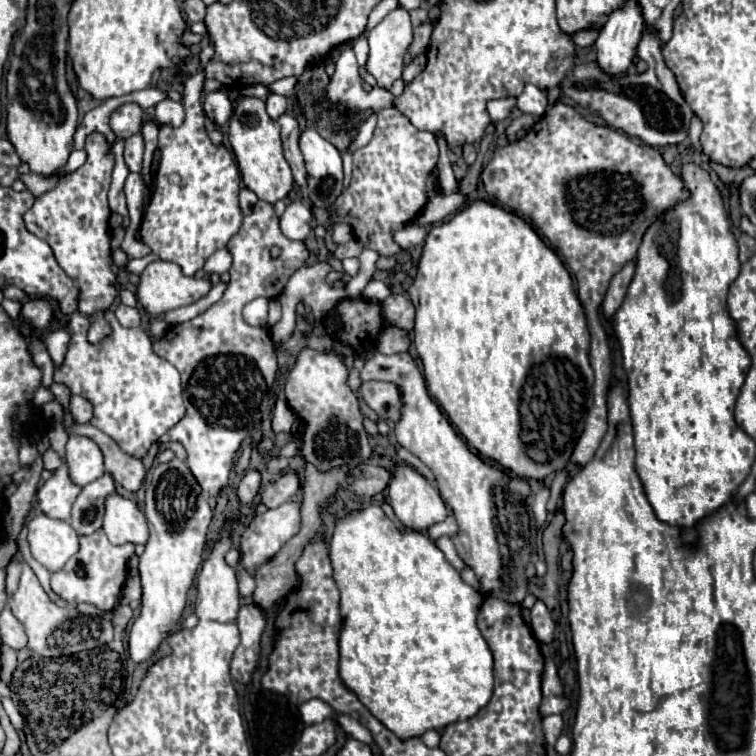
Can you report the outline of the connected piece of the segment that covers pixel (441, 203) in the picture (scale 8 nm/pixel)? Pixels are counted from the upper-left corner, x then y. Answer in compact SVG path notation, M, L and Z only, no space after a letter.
M450 194L450 196L434 196L430 198L422 210L418 212L418 216L410 222L410 224L422 224L422 226L430 226L436 222L442 222L446 216L458 212L466 202L464 194Z

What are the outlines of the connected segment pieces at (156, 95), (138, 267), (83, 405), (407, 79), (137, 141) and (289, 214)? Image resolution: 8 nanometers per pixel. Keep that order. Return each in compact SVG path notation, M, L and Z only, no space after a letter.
M146 88L146 90L140 90L140 92L132 92L132 94L128 94L126 98L128 98L128 100L140 100L140 106L146 110L146 108L156 106L160 100L164 100L164 90Z
M148 254L148 256L144 256L144 258L136 258L136 260L130 260L128 262L128 270L132 270L132 272L136 272L136 274L140 274L150 262L154 262L158 256L156 254Z
M72 396L70 412L78 424L86 424L92 418L92 404L84 396Z
M418 56L416 60L412 60L412 62L404 68L404 76L402 76L404 84L410 84L410 82L422 72L422 66L424 66L424 56Z
M134 134L126 138L124 146L124 162L130 172L140 172L142 168L142 156L144 156L144 140L140 134Z
M300 200L290 202L280 216L280 230L286 238L290 240L306 240L310 234L310 220L312 220L312 210L304 206Z

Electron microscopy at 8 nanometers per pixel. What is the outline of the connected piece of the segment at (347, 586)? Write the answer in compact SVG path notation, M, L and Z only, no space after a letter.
M368 506L360 512L352 512L350 516L346 516L344 520L340 520L336 524L334 536L330 540L330 562L334 568L334 580L336 580L338 590L340 590L340 614L344 618L344 626L340 632L340 678L344 680L344 684L350 690L354 690L358 694L360 702L374 714L374 718L378 718L398 738L408 740L408 738L422 736L426 730L440 730L452 722L468 720L490 702L492 690L494 690L492 652L490 652L490 648L488 648L486 640L482 638L478 624L476 624L482 596L478 594L478 590L474 590L470 584L466 584L460 578L460 572L454 570L446 562L444 554L438 550L438 546L434 546L434 542L426 534L416 532L416 530L400 532L394 526L394 522L382 512L380 506Z

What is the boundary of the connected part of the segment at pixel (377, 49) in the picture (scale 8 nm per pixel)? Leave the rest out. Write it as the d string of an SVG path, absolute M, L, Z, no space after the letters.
M402 6L388 12L382 22L368 32L370 54L366 70L376 78L380 88L390 86L402 76L402 60L412 44L410 14Z

